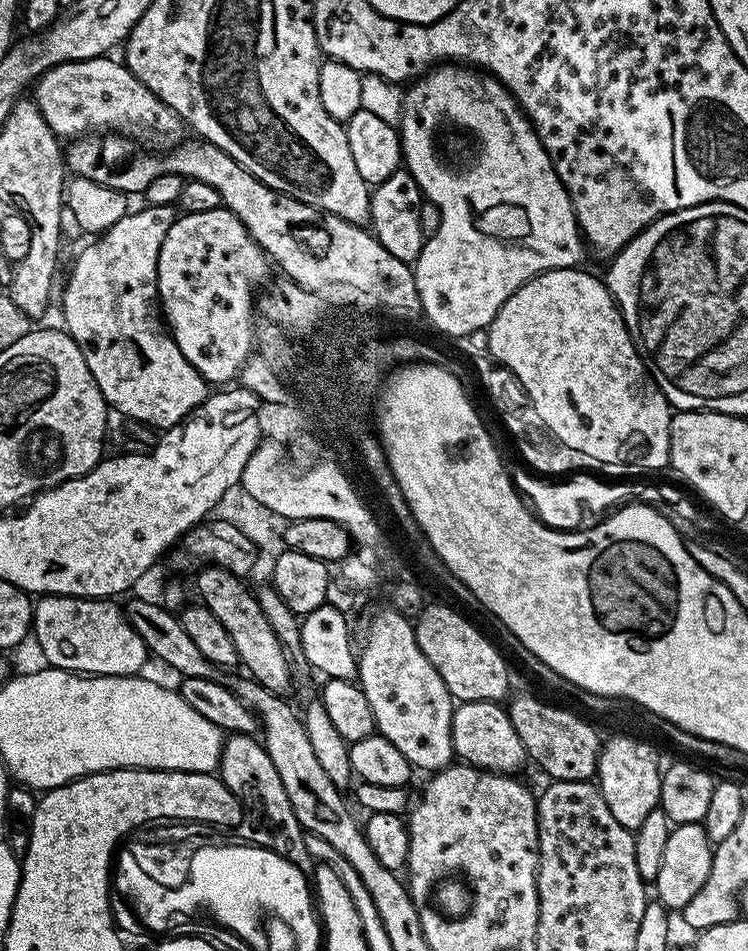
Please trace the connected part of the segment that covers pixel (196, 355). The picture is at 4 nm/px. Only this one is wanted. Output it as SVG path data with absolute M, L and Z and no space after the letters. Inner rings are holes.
M226 207L201 212L186 212L173 219L166 238L162 238L156 267L156 295L166 327L172 333L178 350L198 370L209 385L224 386L239 377L248 356L254 351L254 313L252 295L259 284L268 280L270 261L244 223Z

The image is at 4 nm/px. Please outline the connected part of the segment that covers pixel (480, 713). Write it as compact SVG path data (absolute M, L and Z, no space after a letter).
M465 700L457 703L452 710L452 750L463 763L474 768L485 768L488 772L505 774L519 773L519 768L526 764L528 752L522 746L522 738L518 738L518 730L514 730L514 722L507 711L495 700Z

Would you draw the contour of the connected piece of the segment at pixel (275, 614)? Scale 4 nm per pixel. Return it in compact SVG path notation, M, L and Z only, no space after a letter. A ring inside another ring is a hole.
M241 483L235 484L222 494L222 498L215 503L210 513L211 519L220 522L229 522L230 525L236 526L238 530L246 534L257 548L255 562L250 574L246 577L249 587L252 589L252 595L259 602L259 608L266 614L266 620L270 622L275 636L283 646L284 653L288 660L289 677L306 678L313 675L312 666L304 654L304 648L301 640L300 620L278 595L275 586L272 584L274 569L277 566L278 558L284 551L287 551L285 540L283 538L284 529L287 527L287 518L282 514L277 514L271 509L261 504L254 496L243 488Z

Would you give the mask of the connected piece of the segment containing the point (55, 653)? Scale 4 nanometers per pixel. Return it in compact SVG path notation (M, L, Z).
M41 595L32 609L32 632L41 643L49 665L67 672L89 676L135 676L150 659L148 647L139 634L132 629L125 609L120 608L108 598L89 598L86 596Z

